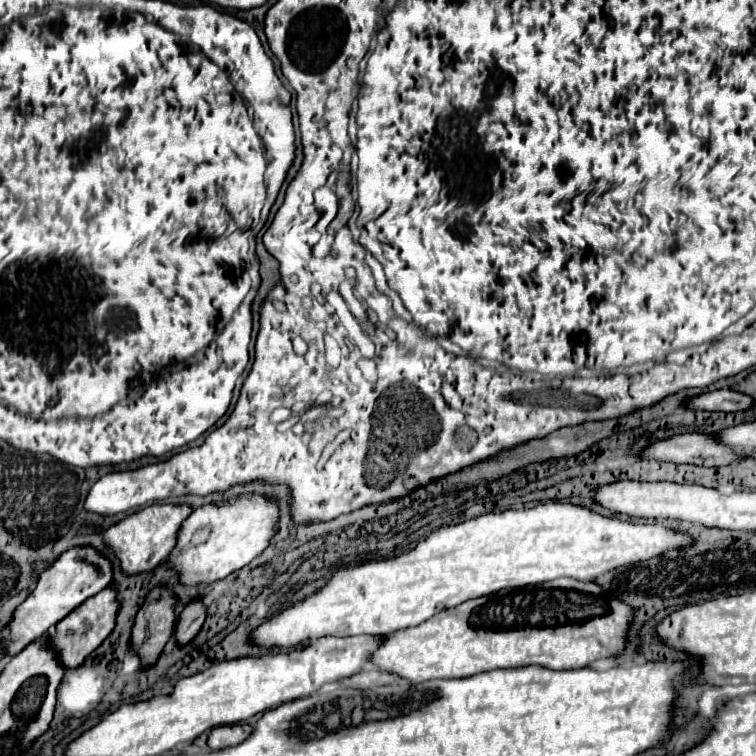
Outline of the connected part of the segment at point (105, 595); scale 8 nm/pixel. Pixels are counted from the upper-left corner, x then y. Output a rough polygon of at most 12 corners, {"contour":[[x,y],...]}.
{"contour":[[109,584],[51,634],[67,668],[81,666],[115,628],[119,590]]}

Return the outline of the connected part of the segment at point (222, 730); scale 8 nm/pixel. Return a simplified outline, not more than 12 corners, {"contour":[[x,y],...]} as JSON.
{"contour":[[229,724],[211,730],[209,748],[221,750],[241,744],[249,724]]}

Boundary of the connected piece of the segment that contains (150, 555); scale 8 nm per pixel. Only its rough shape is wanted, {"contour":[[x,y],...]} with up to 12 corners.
{"contour":[[153,504],[103,532],[127,574],[175,548],[187,504]]}

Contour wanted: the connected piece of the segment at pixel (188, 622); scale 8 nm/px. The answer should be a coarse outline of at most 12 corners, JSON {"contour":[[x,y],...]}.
{"contour":[[191,600],[175,626],[177,642],[191,642],[205,620],[205,604]]}

